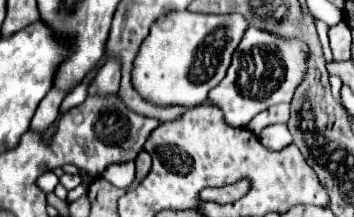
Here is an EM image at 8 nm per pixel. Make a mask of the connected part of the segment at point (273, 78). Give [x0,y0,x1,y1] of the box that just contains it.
[207,28,305,128]

